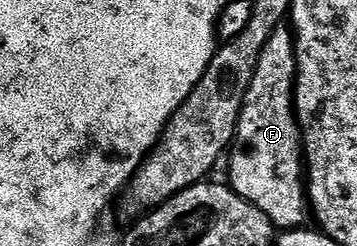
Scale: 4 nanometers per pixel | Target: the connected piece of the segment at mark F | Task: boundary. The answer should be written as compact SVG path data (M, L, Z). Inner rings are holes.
M290 26L273 29L261 57L257 73L249 81L249 93L241 109L235 141L229 148L229 186L249 200L279 229L299 229L309 219L305 190L305 163L301 158L301 132L295 118L295 36Z

